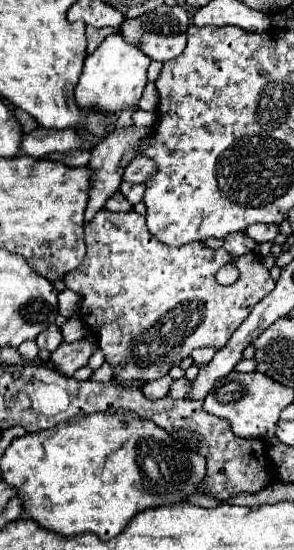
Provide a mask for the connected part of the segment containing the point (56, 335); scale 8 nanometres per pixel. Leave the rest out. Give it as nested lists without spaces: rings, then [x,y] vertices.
[[[53,323],[53,325],[49,325],[49,329],[45,329],[45,333],[39,333],[39,337],[37,337],[37,347],[39,347],[39,349],[53,351],[53,349],[57,349],[57,345],[59,345],[61,341],[63,341],[61,331],[59,331],[59,327]]]

